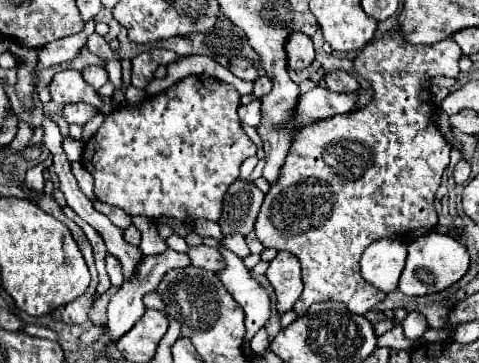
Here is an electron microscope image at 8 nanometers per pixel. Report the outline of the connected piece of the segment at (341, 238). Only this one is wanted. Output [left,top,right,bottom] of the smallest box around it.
[255,30,461,316]

